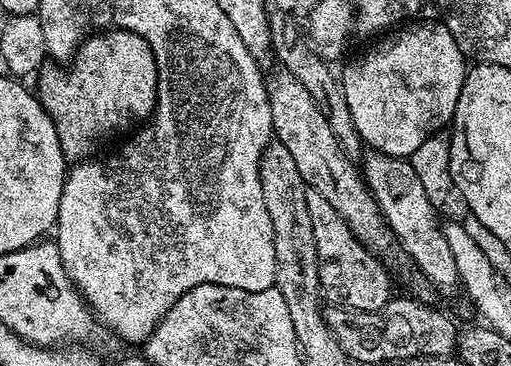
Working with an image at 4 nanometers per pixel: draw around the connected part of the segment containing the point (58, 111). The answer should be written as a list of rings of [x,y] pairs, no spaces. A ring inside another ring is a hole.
[[[118,27],[101,30],[88,37],[73,56],[71,67],[73,69],[68,72],[65,69],[68,67],[60,63],[46,63],[36,73],[35,95],[41,101],[43,110],[47,110],[51,122],[55,122],[55,132],[59,134],[66,161],[84,162],[96,157],[97,148],[103,147],[116,132],[132,133],[153,115],[157,105],[157,67],[155,54],[151,54],[151,46],[147,46],[147,42],[139,38],[139,34]]]

